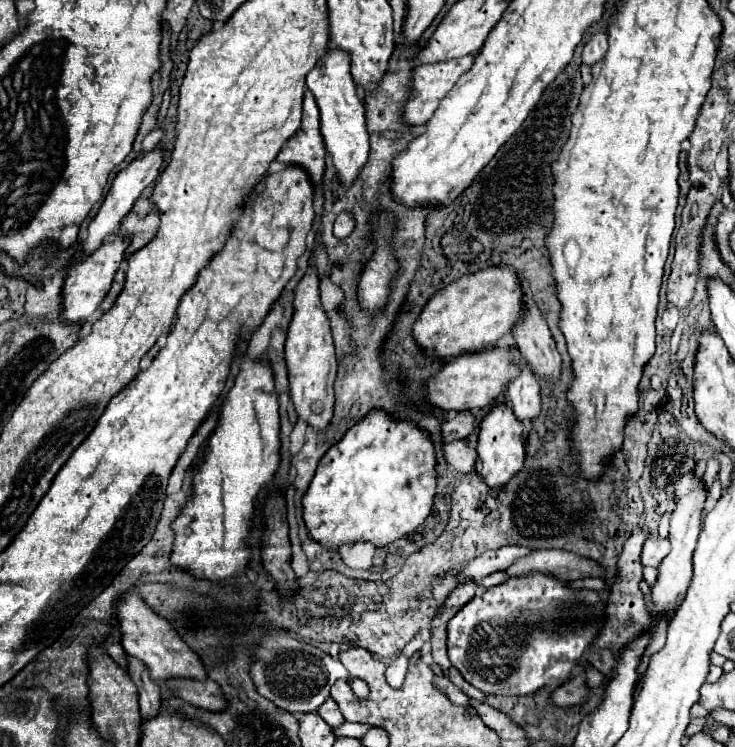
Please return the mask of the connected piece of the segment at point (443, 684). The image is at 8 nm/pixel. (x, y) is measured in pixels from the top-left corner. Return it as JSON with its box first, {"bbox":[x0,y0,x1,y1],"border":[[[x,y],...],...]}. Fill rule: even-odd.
{"bbox":[436,676,470,708],"border":[[[438,676],[438,678],[436,678],[436,684],[448,694],[448,698],[450,698],[456,706],[464,706],[464,708],[470,706],[470,698],[468,698],[466,694],[462,694],[456,686],[452,686],[452,684],[446,680],[446,676]]]}

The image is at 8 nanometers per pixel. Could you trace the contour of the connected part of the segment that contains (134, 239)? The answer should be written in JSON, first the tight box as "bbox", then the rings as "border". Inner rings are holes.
{"bbox":[120,198,158,256],"border":[[[146,198],[146,200],[136,200],[134,208],[128,212],[128,218],[122,220],[120,224],[120,236],[128,238],[130,240],[130,246],[126,248],[126,256],[136,250],[140,250],[142,246],[146,246],[156,230],[158,230],[158,210],[156,206],[152,206],[152,202]]]}

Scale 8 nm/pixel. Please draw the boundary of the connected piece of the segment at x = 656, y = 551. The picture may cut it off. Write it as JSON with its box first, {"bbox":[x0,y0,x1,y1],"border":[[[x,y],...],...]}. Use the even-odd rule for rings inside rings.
{"bbox":[642,538,670,566],"border":[[[648,538],[642,548],[642,564],[644,566],[660,566],[664,556],[668,556],[670,538]]]}

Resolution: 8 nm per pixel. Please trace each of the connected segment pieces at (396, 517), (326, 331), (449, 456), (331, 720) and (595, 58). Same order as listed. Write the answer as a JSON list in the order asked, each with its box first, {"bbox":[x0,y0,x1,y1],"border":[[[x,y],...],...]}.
[{"bbox":[302,408,436,548],"border":[[[372,408],[364,414],[340,442],[336,442],[320,460],[316,476],[302,498],[304,522],[310,536],[326,548],[340,548],[358,540],[372,542],[382,548],[396,538],[416,530],[432,510],[436,490],[436,452],[426,430],[420,430],[412,420],[398,420],[382,408]]]},{"bbox":[286,268,336,430],"border":[[[308,268],[302,276],[296,298],[294,298],[294,318],[288,328],[286,340],[286,364],[290,376],[290,394],[294,402],[296,416],[304,420],[314,430],[324,430],[334,414],[334,378],[336,378],[336,356],[332,344],[332,332],[326,318],[326,312],[320,304],[318,292],[318,276],[314,268]]]},{"bbox":[444,440,478,472],"border":[[[454,440],[444,444],[444,456],[448,464],[458,472],[472,472],[478,462],[478,452],[468,446],[466,440]]]},{"bbox":[318,698,346,728],"border":[[[328,698],[322,706],[320,706],[320,710],[318,710],[318,714],[332,726],[332,728],[340,728],[346,720],[344,720],[344,716],[340,714],[340,710],[338,710],[338,706],[336,706],[336,702],[332,700],[332,698]]]},{"bbox":[582,34,608,66],"border":[[[596,34],[582,50],[582,62],[586,66],[594,66],[596,62],[604,60],[604,54],[608,50],[608,38],[606,34]]]}]

